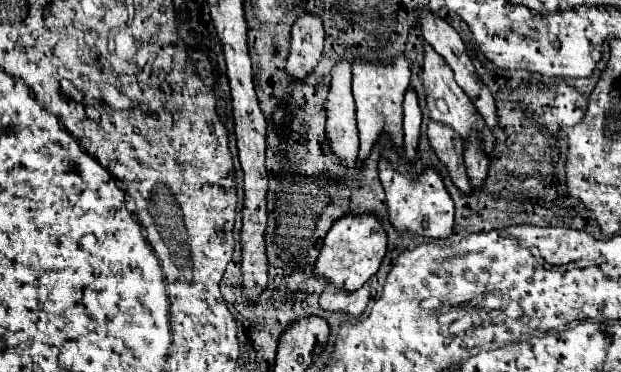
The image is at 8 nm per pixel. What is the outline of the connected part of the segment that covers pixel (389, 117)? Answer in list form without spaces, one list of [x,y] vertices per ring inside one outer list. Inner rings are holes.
[[[401,57],[391,65],[371,65],[365,59],[357,59],[353,63],[353,97],[357,107],[357,127],[359,127],[359,163],[369,155],[373,143],[381,133],[389,133],[391,141],[401,149],[403,147],[403,95],[409,89],[409,63]]]

